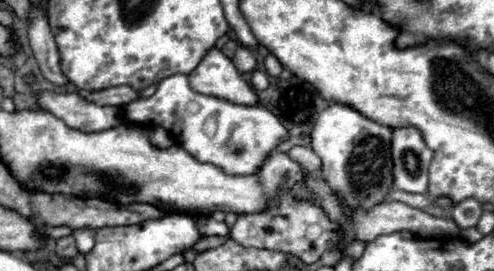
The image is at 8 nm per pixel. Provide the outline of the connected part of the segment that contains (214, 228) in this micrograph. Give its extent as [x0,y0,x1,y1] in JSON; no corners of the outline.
[197,216,229,236]

